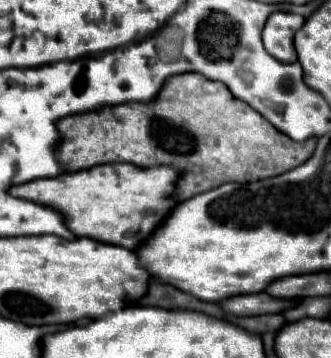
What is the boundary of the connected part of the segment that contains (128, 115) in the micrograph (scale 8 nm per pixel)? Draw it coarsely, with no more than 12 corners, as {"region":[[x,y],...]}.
{"region":[[223,82],[59,120],[65,172],[177,166],[177,202],[311,158]]}

